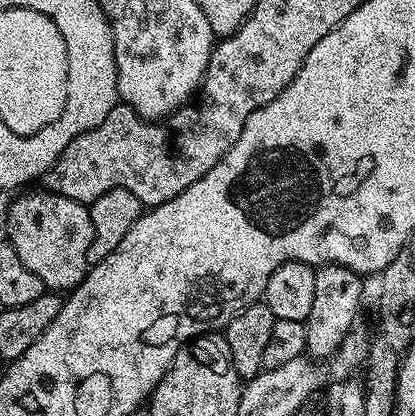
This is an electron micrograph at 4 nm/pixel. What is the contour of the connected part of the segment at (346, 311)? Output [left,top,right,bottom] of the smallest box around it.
[304,265,363,358]

